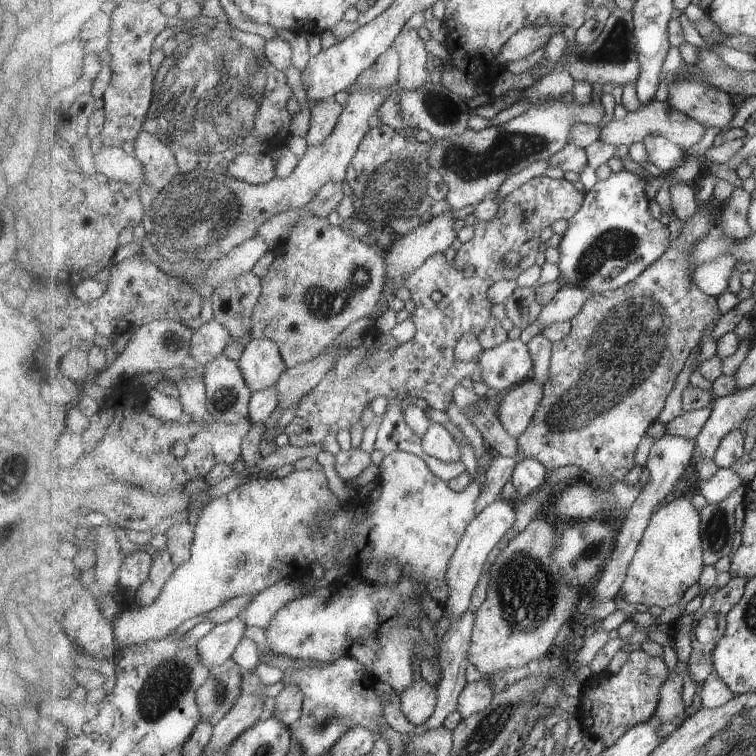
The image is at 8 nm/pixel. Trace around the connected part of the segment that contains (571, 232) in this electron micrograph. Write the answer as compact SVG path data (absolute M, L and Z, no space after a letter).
M622 170L585 192L583 206L567 221L568 227L560 240L561 262L558 265L566 281L591 289L595 294L616 291L641 276L669 250L672 243L669 228L649 212L649 200L645 198L647 181L645 176Z

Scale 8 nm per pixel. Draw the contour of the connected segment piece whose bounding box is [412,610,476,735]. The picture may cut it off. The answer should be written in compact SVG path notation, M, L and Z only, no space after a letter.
M468 610L457 623L453 623L453 626L449 628L444 634L440 642L440 649L438 650L438 660L441 666L441 678L438 683L438 701L436 704L436 711L433 716L429 718L422 726L416 726L412 734L422 735L425 730L438 729L443 727L445 720L458 710L458 700L463 690L468 685L465 680L465 674L467 674L467 666L470 662L468 659L470 646L472 643L472 634L476 619L475 611Z

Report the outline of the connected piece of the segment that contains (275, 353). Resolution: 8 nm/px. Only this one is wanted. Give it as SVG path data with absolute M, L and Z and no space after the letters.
M254 338L249 341L238 363L253 393L276 385L288 368L280 353L280 346L269 339Z

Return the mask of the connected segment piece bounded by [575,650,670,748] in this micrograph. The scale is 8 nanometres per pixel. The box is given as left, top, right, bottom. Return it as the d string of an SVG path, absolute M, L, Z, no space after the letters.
M643 650L632 652L630 660L619 673L602 673L591 676L582 684L580 700L580 711L575 714L580 722L582 730L586 733L588 740L598 739L605 748L614 746L628 731L647 721L652 721L660 704L660 689L668 680L669 668L662 657L653 657Z

